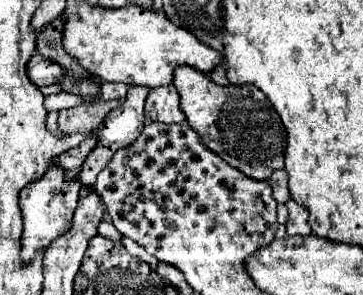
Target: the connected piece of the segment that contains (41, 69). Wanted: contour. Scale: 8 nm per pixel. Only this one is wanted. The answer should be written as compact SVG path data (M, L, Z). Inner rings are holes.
M33 55L27 65L27 75L37 87L43 87L43 85L59 83L59 79L63 77L63 69L57 63L45 61L41 55Z

